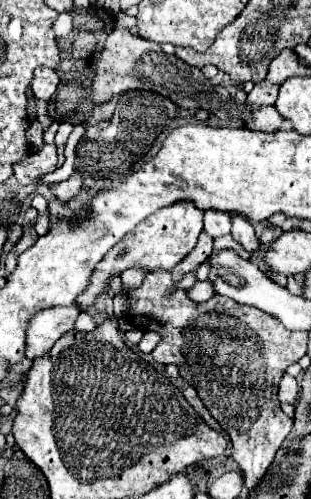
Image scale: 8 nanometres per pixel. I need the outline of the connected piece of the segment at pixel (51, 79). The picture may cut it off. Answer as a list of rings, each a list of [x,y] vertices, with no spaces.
[[[37,67],[35,69],[33,79],[31,79],[31,91],[33,91],[35,99],[49,101],[51,95],[55,93],[57,85],[59,85],[59,77],[53,69],[49,69],[49,67]]]

